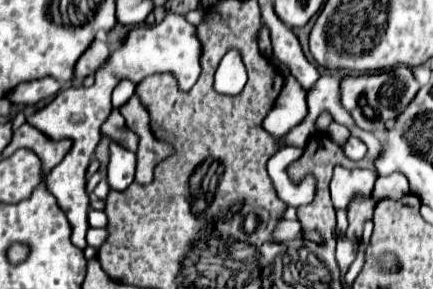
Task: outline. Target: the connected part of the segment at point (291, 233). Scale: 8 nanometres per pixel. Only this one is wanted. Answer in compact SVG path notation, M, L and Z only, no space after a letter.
M281 219L273 231L275 241L287 241L287 239L297 239L297 221Z

